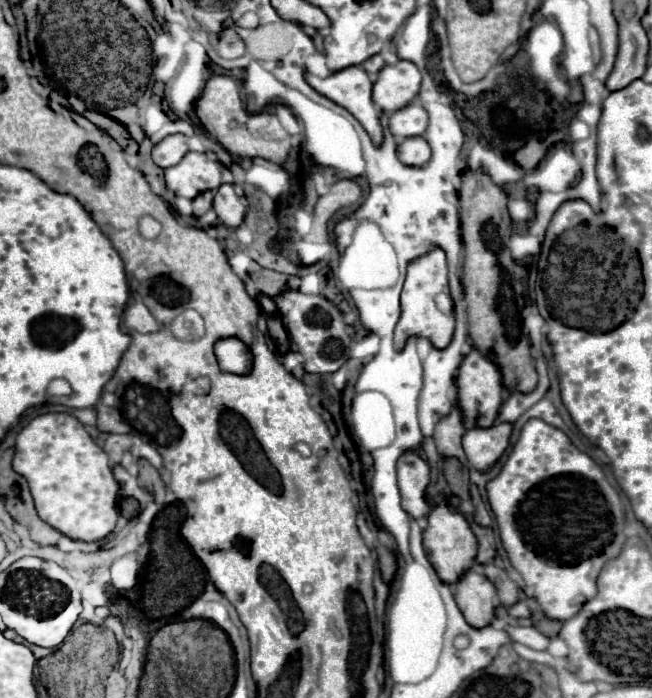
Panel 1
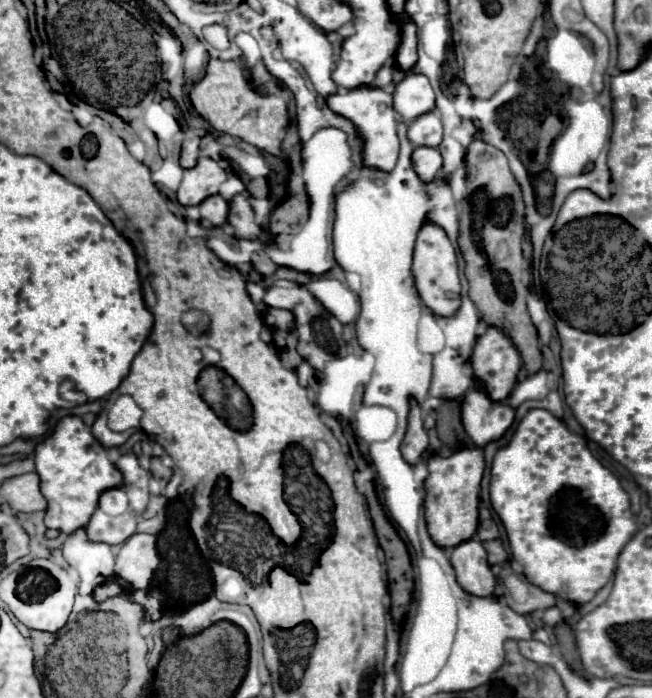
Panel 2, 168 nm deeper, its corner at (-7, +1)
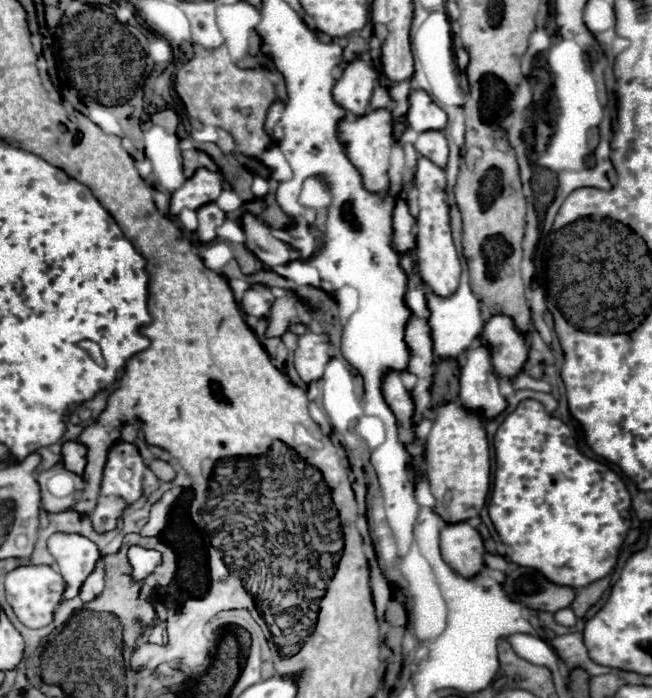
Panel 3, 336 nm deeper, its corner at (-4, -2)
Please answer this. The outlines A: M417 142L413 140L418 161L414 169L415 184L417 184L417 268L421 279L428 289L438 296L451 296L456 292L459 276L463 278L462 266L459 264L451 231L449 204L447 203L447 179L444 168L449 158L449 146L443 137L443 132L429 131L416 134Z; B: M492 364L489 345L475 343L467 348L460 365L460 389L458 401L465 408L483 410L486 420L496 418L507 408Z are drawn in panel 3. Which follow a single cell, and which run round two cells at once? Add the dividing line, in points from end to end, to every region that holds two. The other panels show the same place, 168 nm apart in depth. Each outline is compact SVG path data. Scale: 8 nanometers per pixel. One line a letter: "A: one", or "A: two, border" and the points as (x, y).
A: two, border (419, 156), (428, 157), (443, 169)
B: one

